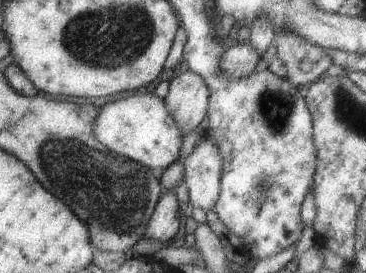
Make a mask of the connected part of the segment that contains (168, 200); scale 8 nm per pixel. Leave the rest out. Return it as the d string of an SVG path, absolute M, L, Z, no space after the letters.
M165 190L145 230L144 237L155 242L169 242L180 232L181 212L175 190Z

